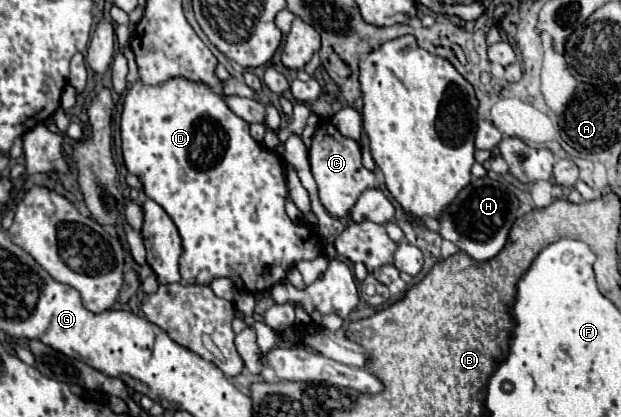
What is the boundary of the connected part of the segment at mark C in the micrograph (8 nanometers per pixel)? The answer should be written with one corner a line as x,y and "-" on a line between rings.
329,134
315,136
311,152
309,152
309,164
313,170
315,182
319,186
319,198
323,202
325,210
335,218
345,218
351,212
351,208
355,206
361,192
377,186
375,174
371,170
367,170
361,162
359,144
349,138
343,138
339,142
335,136
329,136

